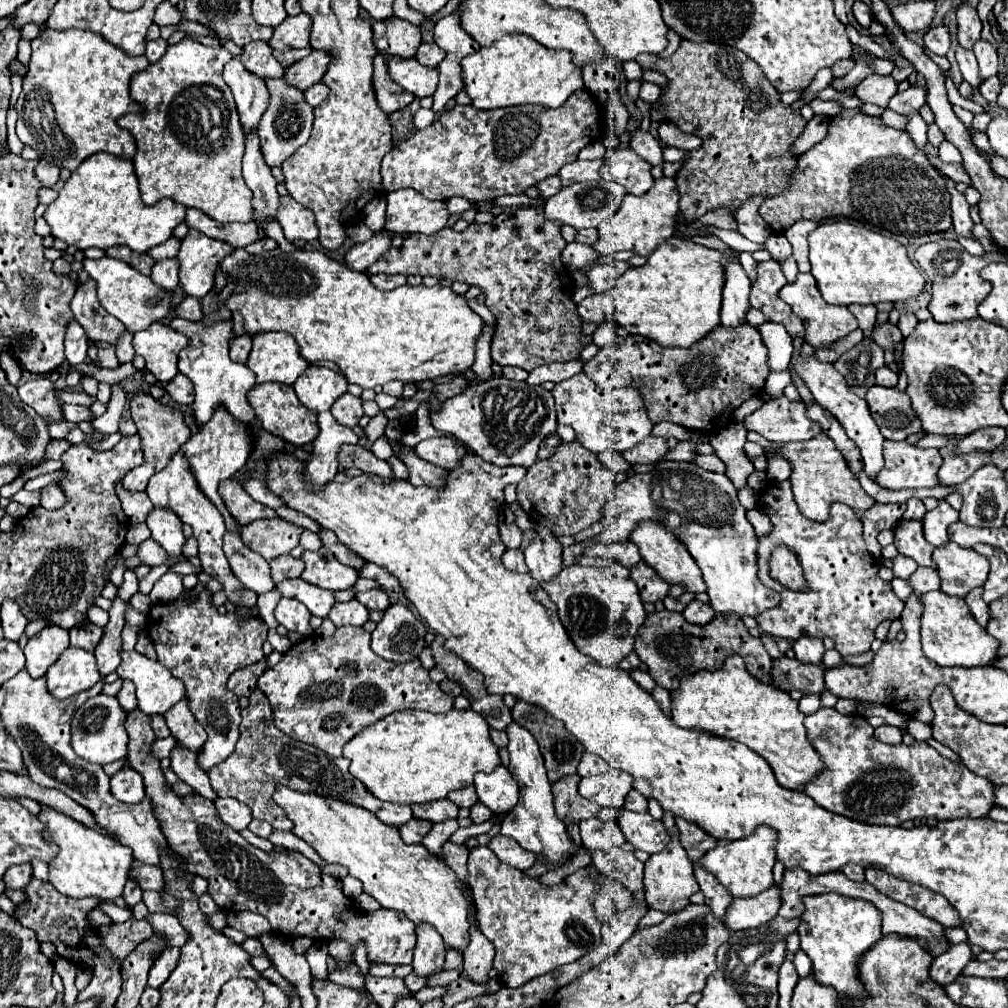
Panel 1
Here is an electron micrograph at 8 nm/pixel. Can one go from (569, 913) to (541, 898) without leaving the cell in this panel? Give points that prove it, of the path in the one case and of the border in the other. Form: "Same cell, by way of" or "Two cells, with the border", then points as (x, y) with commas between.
Same cell, by way of (550, 915)

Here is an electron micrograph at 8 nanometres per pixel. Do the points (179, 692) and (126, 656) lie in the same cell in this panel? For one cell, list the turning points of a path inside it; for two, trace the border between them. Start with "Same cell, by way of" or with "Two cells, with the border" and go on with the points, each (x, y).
Same cell, by way of (169, 685)

